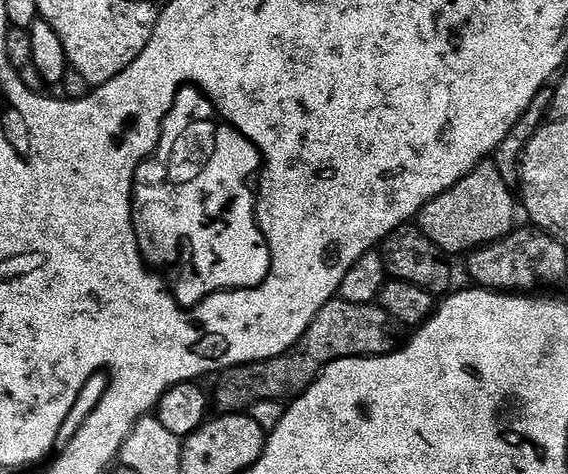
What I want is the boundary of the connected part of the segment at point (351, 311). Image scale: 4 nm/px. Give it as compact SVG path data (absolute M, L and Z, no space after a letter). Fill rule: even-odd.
M342 299L330 301L325 307L321 307L321 311L315 316L313 323L303 332L299 342L293 347L289 347L289 351L285 351L273 359L254 361L248 365L234 365L231 369L224 369L222 373L218 374L216 381L219 382L215 385L215 393L213 389L214 408L216 405L219 408L216 410L220 414L241 413L250 410L251 405L258 401L290 402L292 399L300 397L318 379L319 372L325 367L329 367L329 363L346 357L381 357L385 353L394 353L397 348L395 332L397 332L395 322L389 315L385 315L385 311L379 308L378 304L358 305Z

